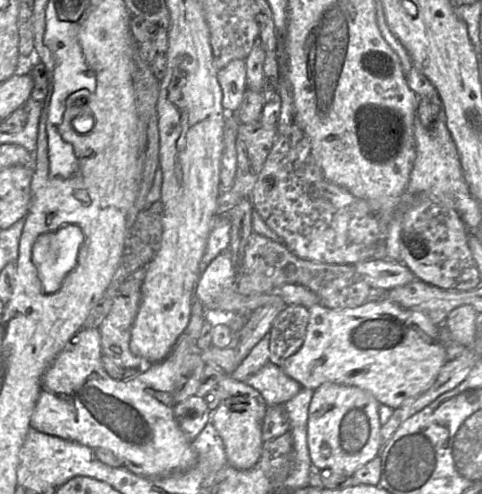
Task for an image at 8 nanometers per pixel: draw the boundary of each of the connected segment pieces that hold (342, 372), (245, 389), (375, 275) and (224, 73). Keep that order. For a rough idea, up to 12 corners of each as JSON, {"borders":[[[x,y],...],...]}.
{"borders":[[[387,300],[315,304],[282,370],[393,411],[448,362],[439,326]],[[223,375],[211,414],[228,464],[261,458],[267,406],[245,382]],[[369,260],[354,267],[374,289],[388,291],[416,280],[405,265]],[[245,60],[217,71],[227,116],[235,116],[246,91]]]}

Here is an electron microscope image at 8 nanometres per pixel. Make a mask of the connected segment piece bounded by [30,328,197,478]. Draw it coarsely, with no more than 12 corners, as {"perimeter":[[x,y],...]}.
{"perimeter":[[99,329],[45,371],[31,428],[108,450],[140,476],[197,453],[175,420],[185,330],[117,381]]}

